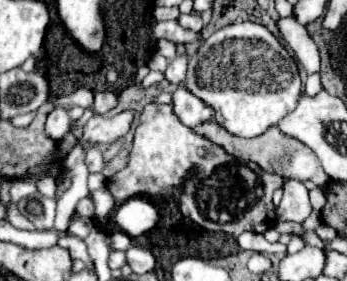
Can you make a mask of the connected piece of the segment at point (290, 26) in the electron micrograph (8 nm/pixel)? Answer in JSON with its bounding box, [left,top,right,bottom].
[277,18,320,74]

